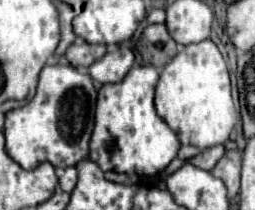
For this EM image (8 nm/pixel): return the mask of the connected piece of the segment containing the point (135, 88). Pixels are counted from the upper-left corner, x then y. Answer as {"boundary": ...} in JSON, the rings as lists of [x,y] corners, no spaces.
{"boundary":[[[135,66],[117,84],[103,84],[97,96],[95,128],[91,134],[89,158],[101,170],[113,170],[137,176],[155,176],[177,156],[179,140],[175,132],[157,116],[153,94],[159,80],[159,68]]]}

